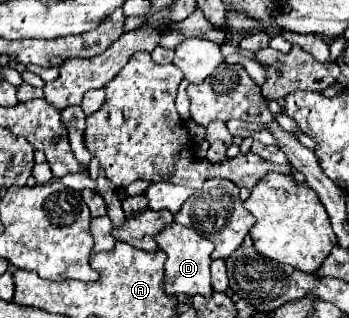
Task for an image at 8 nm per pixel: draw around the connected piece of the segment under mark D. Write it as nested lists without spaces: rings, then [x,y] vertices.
[[[170,224],[166,226],[158,236],[156,236],[156,242],[160,246],[160,250],[164,250],[168,254],[168,260],[166,260],[166,278],[164,278],[164,292],[168,296],[178,296],[178,294],[184,294],[184,296],[204,296],[204,298],[210,298],[210,294],[214,294],[212,290],[212,282],[210,282],[210,254],[214,250],[212,242],[204,236],[200,236],[196,230],[190,230],[190,228],[184,228],[180,224]]]

